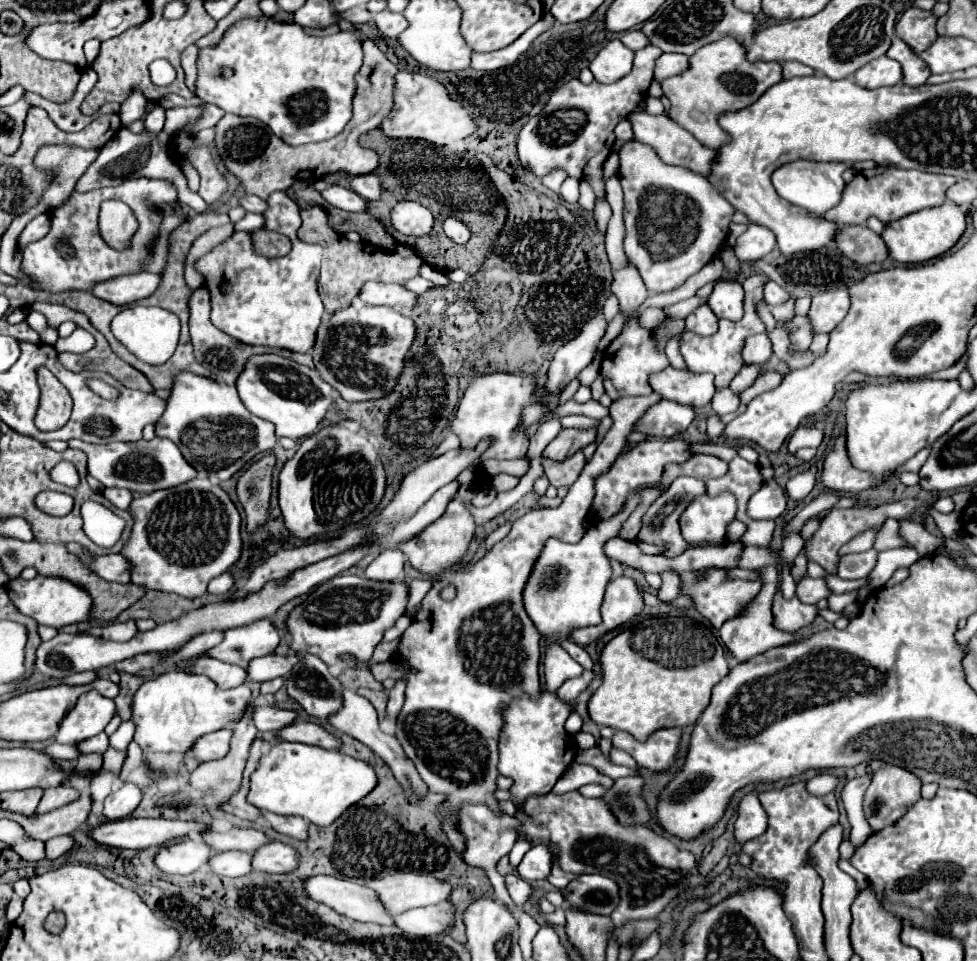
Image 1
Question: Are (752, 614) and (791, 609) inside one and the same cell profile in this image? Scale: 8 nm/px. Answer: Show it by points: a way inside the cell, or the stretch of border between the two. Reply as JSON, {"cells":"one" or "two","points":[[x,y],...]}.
{"cells":"two","points":[[778,588],[777,592],[775,593],[772,604],[774,626],[778,630],[795,634]]}

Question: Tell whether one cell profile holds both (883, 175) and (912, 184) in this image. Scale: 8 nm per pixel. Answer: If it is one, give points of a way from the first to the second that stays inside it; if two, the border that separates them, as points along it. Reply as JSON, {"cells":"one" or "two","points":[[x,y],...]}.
{"cells":"one","points":[[899,185]]}

